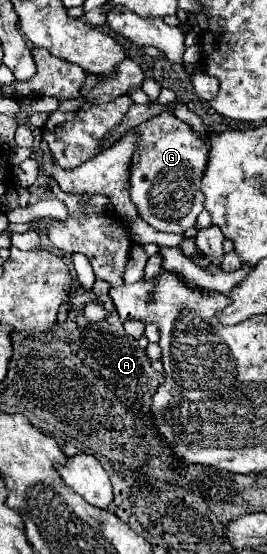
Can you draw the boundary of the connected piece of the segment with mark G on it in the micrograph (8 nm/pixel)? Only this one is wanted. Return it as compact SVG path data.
M163 112L127 134L137 136L133 162L129 166L129 196L137 206L139 216L159 232L183 234L191 228L205 208L201 180L207 170L209 148L195 130L173 114Z

